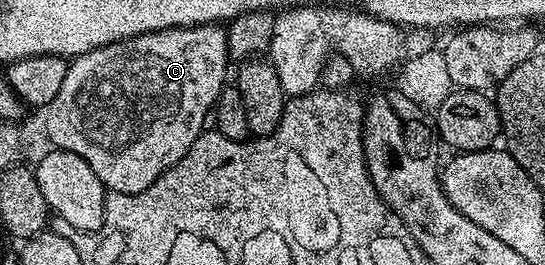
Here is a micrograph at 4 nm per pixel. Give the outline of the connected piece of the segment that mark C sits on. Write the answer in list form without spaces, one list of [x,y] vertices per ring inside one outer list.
[[[212,24],[210,26],[178,26],[172,30],[158,30],[142,34],[136,38],[126,38],[120,42],[114,42],[101,48],[93,48],[89,52],[79,55],[78,58],[70,59],[65,80],[61,84],[61,92],[51,101],[50,106],[46,107],[47,114],[47,134],[51,137],[50,145],[57,150],[73,152],[93,168],[97,180],[103,182],[104,187],[113,194],[136,194],[145,192],[157,179],[163,175],[171,166],[176,166],[182,158],[189,152],[189,148],[199,135],[204,133],[205,127],[209,122],[209,115],[213,107],[219,101],[227,78],[227,62],[229,55],[227,52],[227,30],[222,25]]]

